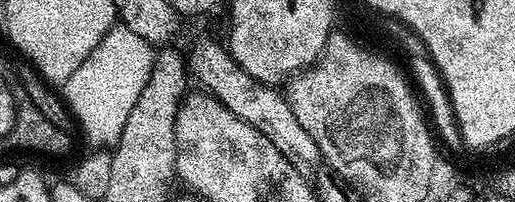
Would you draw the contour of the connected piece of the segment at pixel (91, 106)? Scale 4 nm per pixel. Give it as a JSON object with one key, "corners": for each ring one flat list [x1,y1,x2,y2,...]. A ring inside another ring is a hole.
{"corners":[[122,22,113,25,91,50,91,54,75,70,75,74,63,81,65,100,81,127,81,132,93,146,113,146,123,134,123,126,127,126,127,118,131,110,135,110,135,102,139,102,139,94,143,94,143,86,147,86,147,78,151,78,155,48]]}

